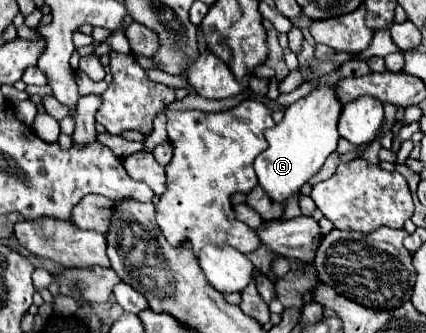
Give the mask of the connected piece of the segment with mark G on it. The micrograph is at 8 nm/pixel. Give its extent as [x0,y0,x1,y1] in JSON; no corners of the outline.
[254,85,342,207]

